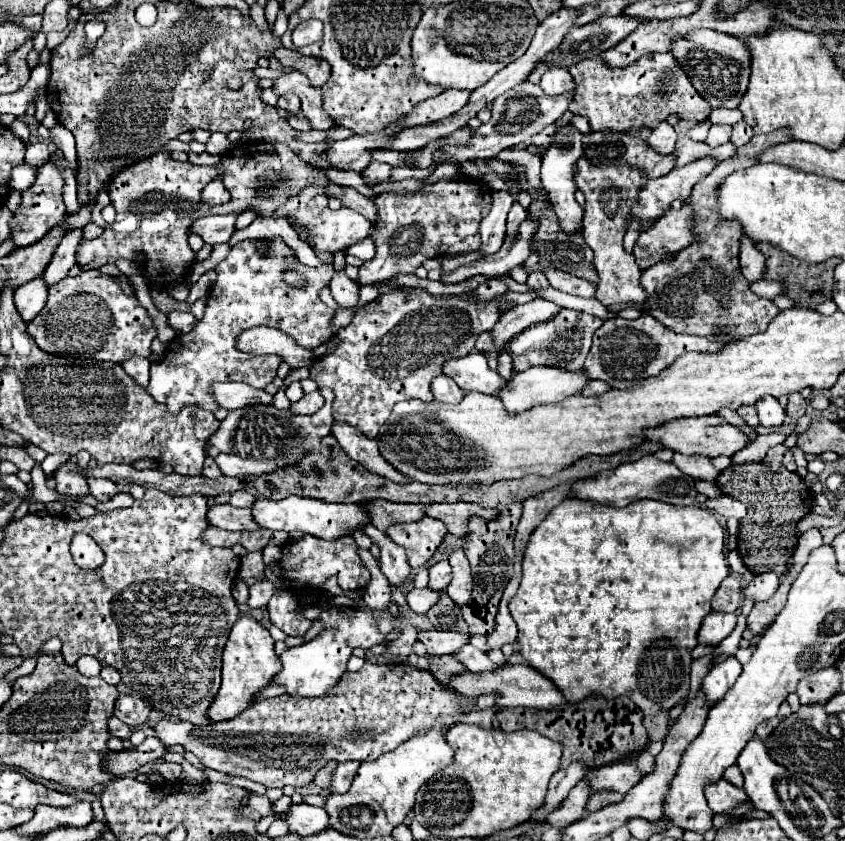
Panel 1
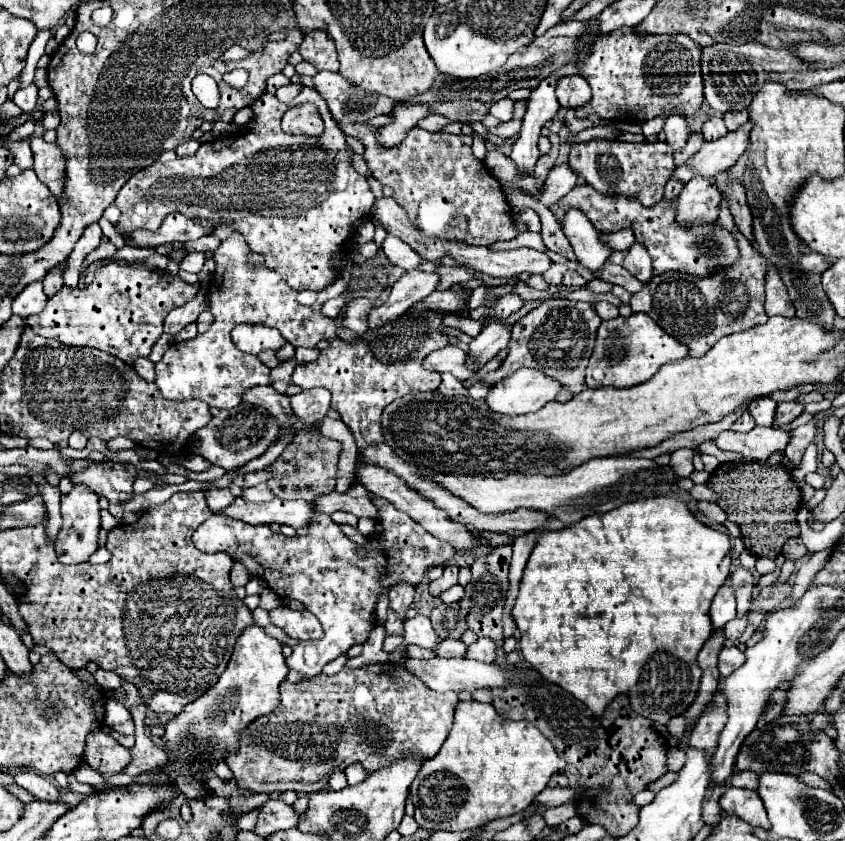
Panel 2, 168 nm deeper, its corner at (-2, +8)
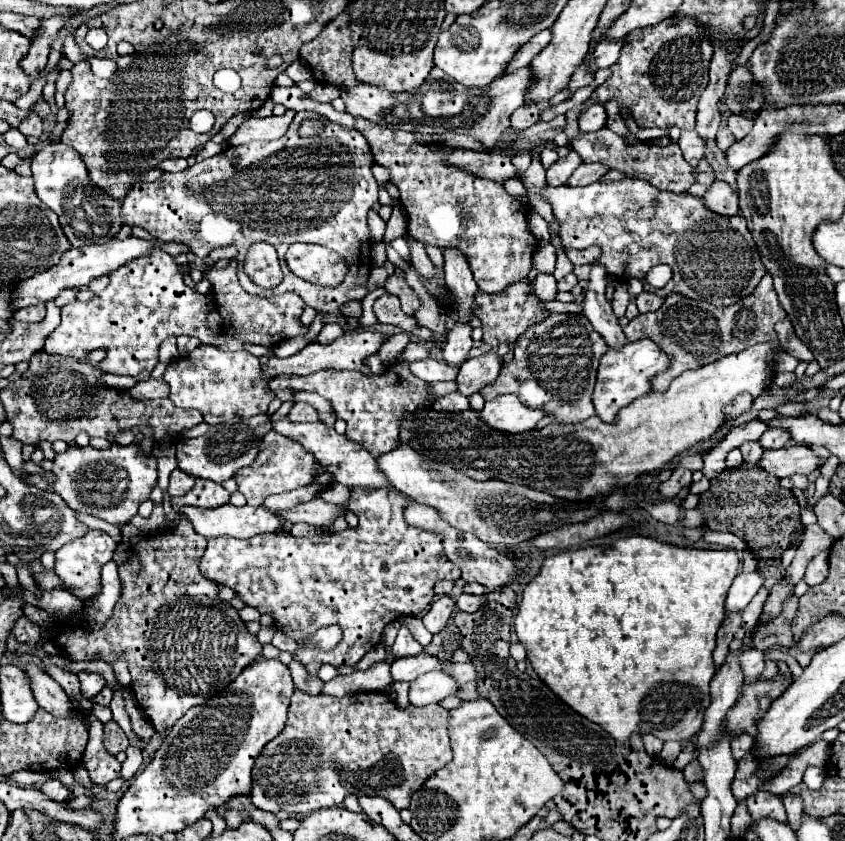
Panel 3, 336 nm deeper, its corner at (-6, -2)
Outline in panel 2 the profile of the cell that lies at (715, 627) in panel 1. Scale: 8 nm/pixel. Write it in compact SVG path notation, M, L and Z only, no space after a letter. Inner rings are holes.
M724 582L724 586L716 592L710 608L710 618L714 628L722 628L726 622L736 618L736 598L730 582Z

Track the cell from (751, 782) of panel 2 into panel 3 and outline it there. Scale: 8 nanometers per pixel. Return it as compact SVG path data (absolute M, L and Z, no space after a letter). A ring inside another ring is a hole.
M758 790L756 794L746 798L746 806L748 806L750 816L774 816L776 820L786 822L784 806L782 806L782 802L780 802L780 798L776 794Z

